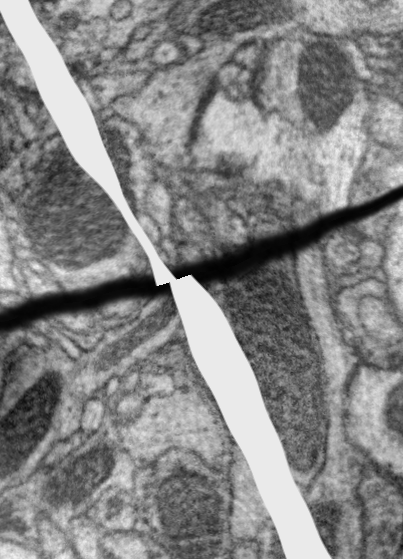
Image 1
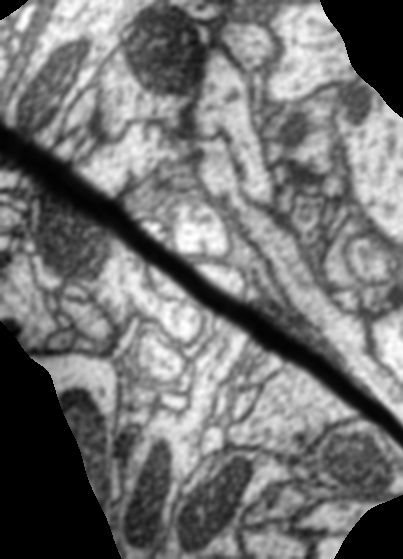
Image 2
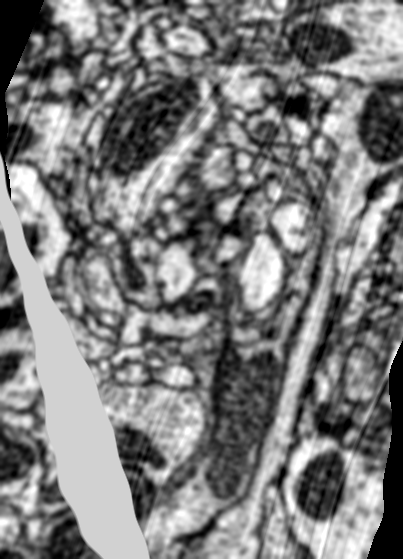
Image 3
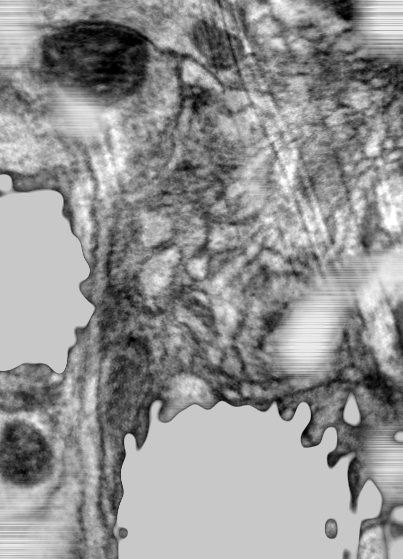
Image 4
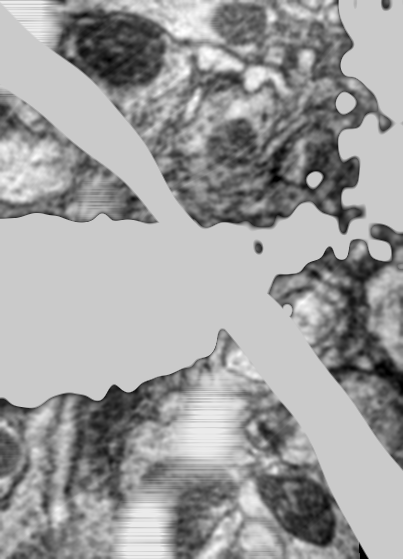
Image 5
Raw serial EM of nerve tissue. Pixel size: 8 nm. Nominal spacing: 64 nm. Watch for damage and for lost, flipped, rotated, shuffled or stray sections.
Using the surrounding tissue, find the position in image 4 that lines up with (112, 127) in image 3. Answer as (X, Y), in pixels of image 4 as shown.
(352, 172)

